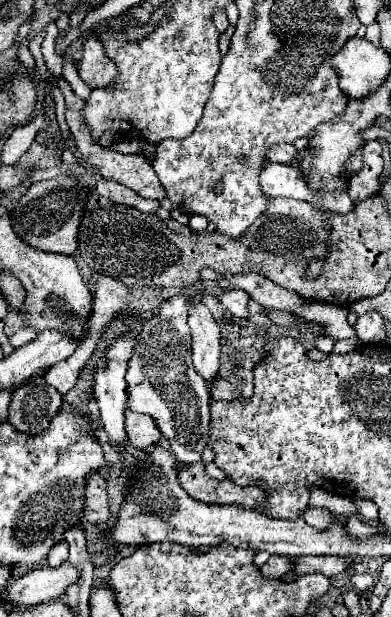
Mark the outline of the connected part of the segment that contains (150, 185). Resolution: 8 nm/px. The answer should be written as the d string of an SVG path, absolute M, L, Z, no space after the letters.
M30 44L30 50L32 50L34 58L36 58L37 74L43 79L55 77L57 80L57 85L64 95L64 100L66 100L66 122L68 122L68 126L70 126L70 130L72 130L72 136L74 136L74 140L76 140L76 148L80 150L80 154L82 154L82 156L86 156L86 158L88 158L88 162L90 162L90 164L94 164L94 166L100 170L100 174L102 174L104 178L118 180L118 182L122 182L124 186L132 188L134 192L138 192L138 194L140 194L140 196L144 196L144 198L156 198L156 200L166 198L164 188L160 186L160 180L156 178L156 172L152 170L152 164L150 164L148 160L144 160L140 154L120 154L120 152L104 150L100 144L96 144L96 142L92 140L90 130L86 128L84 118L82 118L84 100L82 100L82 98L78 98L78 96L72 92L70 84L68 84L64 78L54 76L53 73L46 68L46 64L44 64L44 60L42 60L42 54L40 54L40 44L36 44L36 46L34 46L34 44Z

